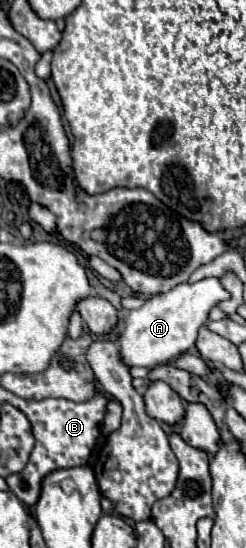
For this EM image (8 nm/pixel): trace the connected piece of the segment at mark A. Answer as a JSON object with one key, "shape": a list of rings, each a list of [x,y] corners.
{"shape":[[[206,277],[196,283],[180,283],[168,293],[154,295],[140,309],[128,313],[124,331],[120,333],[120,357],[128,367],[154,367],[194,347],[198,329],[208,321],[208,313],[220,301],[226,301],[230,293],[220,285],[218,277]]]}

